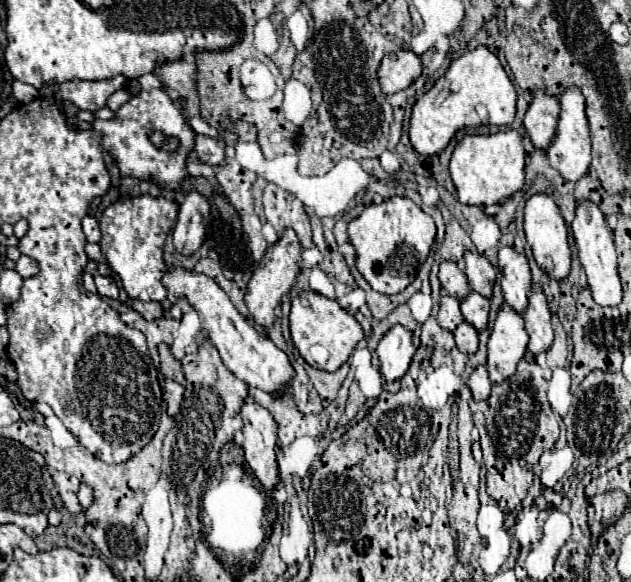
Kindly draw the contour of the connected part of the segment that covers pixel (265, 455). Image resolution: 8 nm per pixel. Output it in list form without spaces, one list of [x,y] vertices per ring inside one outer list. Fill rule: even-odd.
[[[247,397],[241,407],[243,417],[243,451],[245,461],[251,467],[253,475],[261,485],[271,491],[277,483],[277,461],[275,461],[275,443],[277,443],[277,423],[271,413],[263,409],[255,399]]]

